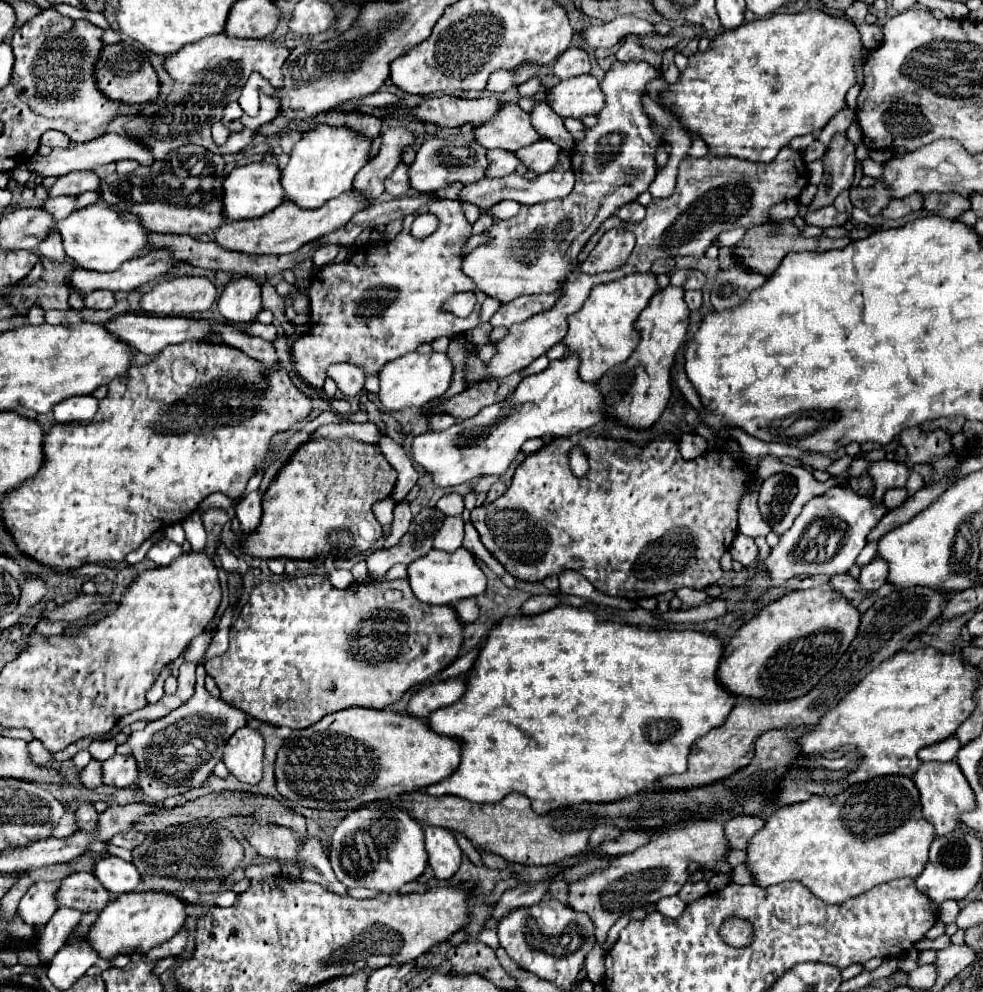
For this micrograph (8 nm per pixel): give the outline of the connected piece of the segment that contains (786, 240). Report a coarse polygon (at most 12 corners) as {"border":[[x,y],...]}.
{"border":[[795,224],[755,226],[735,246],[737,260],[773,274],[789,252],[845,248],[849,238],[805,238]]}

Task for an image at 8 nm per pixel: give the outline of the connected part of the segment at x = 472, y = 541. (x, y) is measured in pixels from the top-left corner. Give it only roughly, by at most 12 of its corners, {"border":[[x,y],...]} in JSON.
{"border":[[471,522],[465,526],[461,548],[487,564],[497,576],[505,574],[503,566],[491,558],[479,542],[477,530]]}

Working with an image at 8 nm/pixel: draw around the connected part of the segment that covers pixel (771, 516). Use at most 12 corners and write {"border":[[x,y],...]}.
{"border":[[779,472],[759,490],[761,516],[779,524],[795,498],[793,476]]}

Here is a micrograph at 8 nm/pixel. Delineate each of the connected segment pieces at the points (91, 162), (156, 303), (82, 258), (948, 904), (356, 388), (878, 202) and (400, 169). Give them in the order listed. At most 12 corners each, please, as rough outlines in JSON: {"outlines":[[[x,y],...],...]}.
{"outlines":[[[105,134],[85,144],[35,152],[35,176],[65,176],[111,162],[155,162],[129,136]],[[169,278],[141,298],[151,316],[209,310],[217,288],[209,278]],[[103,202],[57,222],[65,256],[117,270],[147,248],[147,230]],[[945,900],[939,906],[939,920],[949,924],[959,914],[955,900]],[[335,364],[327,376],[347,396],[363,390],[363,370]],[[879,180],[849,190],[853,206],[877,216],[889,204]],[[407,164],[387,176],[385,192],[401,198],[409,192]]]}

